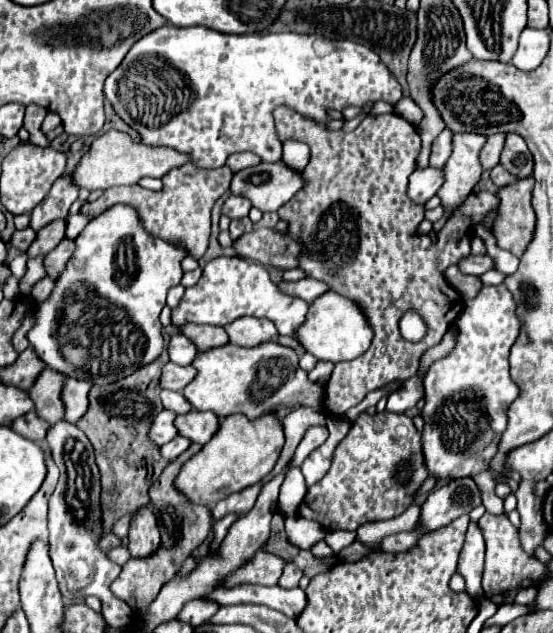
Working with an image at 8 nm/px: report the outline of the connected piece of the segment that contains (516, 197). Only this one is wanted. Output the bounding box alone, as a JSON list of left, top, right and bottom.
[494,175,536,257]

